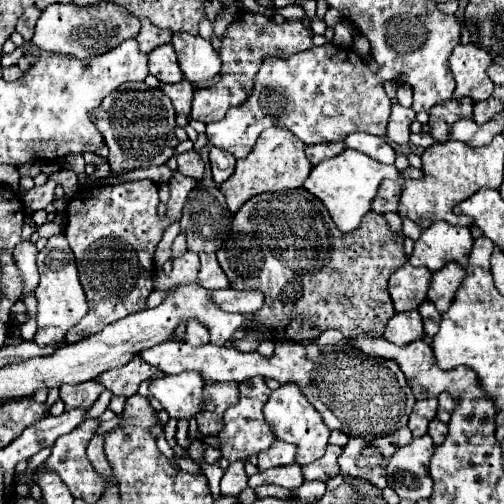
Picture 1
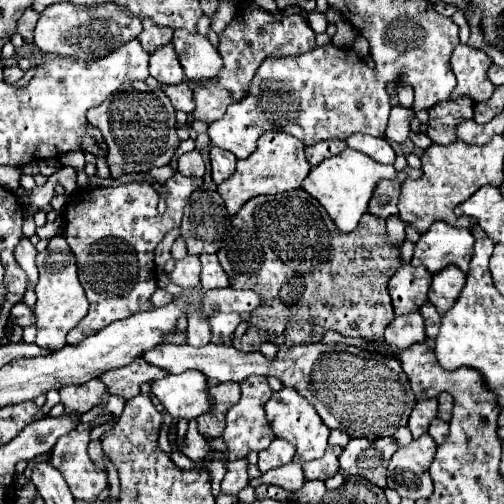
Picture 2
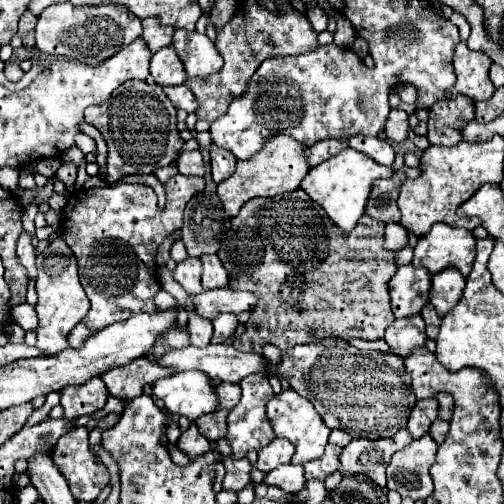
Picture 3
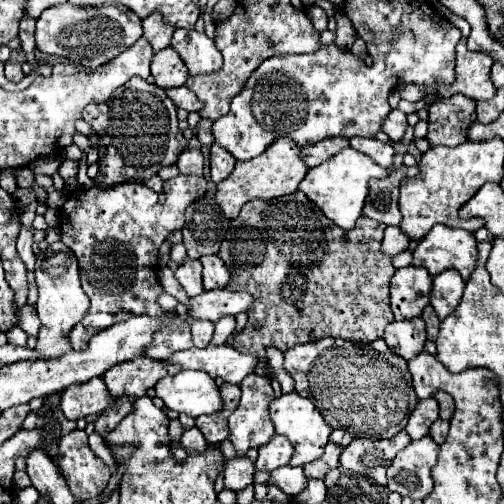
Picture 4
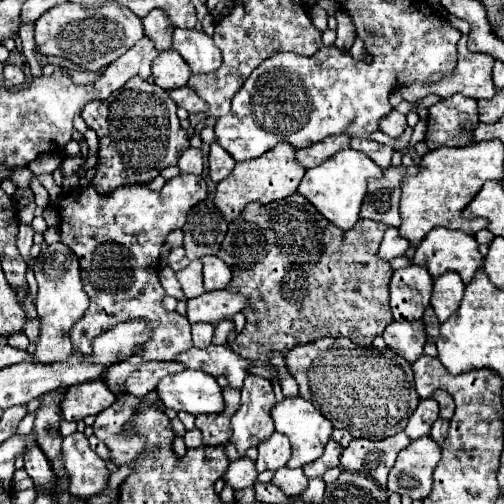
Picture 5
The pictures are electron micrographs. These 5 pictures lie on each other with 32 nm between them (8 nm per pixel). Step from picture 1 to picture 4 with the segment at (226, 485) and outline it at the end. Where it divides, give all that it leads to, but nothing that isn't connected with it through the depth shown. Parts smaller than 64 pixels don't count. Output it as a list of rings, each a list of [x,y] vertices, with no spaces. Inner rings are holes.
[[[246,456],[226,460],[226,464],[224,464],[224,488],[234,490],[234,492],[246,488],[248,484],[252,484],[254,472],[256,472],[256,468],[250,462],[250,458],[246,458]]]

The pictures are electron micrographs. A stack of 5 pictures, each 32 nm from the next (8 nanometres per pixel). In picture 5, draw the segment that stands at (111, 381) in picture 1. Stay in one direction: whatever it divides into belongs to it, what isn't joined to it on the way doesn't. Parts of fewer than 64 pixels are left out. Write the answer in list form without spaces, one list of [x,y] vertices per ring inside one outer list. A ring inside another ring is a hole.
[[[132,356],[126,362],[112,364],[108,372],[104,374],[106,386],[112,394],[134,394],[134,396],[146,396],[150,390],[156,388],[156,384],[168,376],[182,372],[180,364],[176,362],[150,362],[142,356]]]

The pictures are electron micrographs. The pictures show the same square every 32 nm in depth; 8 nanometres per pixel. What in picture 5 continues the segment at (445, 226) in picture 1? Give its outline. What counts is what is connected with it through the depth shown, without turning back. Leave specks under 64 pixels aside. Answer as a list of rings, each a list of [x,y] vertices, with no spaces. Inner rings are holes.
[[[440,226],[432,228],[418,244],[412,264],[428,268],[434,278],[450,270],[458,272],[464,284],[468,284],[476,268],[480,268],[482,256],[474,236]]]

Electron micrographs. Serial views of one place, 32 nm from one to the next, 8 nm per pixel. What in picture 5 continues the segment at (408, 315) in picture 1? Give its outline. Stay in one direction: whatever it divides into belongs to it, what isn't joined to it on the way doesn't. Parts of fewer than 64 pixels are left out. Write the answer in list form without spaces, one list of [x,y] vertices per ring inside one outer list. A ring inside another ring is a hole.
[[[422,320],[414,322],[392,322],[382,334],[386,346],[394,350],[398,356],[406,358],[408,362],[416,360],[426,344],[426,330]]]

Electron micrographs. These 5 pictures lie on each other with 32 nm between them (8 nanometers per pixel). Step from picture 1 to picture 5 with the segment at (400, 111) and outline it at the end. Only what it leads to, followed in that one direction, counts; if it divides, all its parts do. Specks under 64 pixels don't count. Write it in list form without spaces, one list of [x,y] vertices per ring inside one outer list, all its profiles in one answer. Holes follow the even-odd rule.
[[[392,110],[388,116],[384,116],[384,120],[380,122],[380,130],[384,134],[388,134],[390,138],[400,138],[402,132],[406,130],[406,116],[400,114],[398,110]]]

